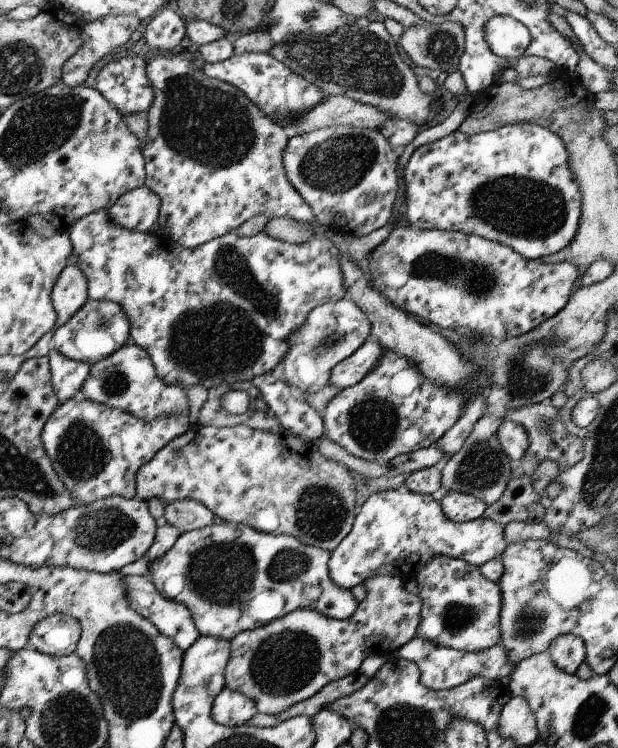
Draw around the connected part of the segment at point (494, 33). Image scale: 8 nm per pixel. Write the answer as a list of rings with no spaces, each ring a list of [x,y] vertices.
[[[502,15],[493,16],[485,24],[485,39],[489,49],[509,63],[518,62],[532,42],[528,28],[516,19]]]

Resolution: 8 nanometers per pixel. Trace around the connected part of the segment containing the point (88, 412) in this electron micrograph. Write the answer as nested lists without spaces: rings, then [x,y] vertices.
[[[72,397],[52,416],[52,424],[43,428],[43,447],[50,460],[56,460],[55,472],[76,503],[89,505],[111,496],[133,499],[137,493],[135,476],[143,464],[150,462],[172,439],[190,434],[194,425],[188,415],[170,415],[148,422],[124,409]]]

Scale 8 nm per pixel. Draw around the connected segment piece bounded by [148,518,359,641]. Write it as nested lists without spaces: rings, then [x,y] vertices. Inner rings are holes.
[[[216,518],[216,520],[207,527],[196,529],[195,531],[186,531],[182,535],[175,546],[172,547],[166,555],[161,556],[157,561],[154,561],[150,564],[149,570],[151,572],[150,578],[155,583],[155,587],[168,599],[179,601],[182,604],[187,605],[189,609],[194,613],[195,624],[199,627],[200,636],[212,635],[215,637],[220,637],[226,640],[231,641],[235,638],[236,635],[239,635],[242,631],[254,630],[258,627],[260,622],[256,622],[254,619],[247,618],[243,614],[243,606],[252,598],[255,597],[258,593],[261,593],[263,590],[268,590],[268,592],[278,592],[280,591],[280,614],[277,614],[277,618],[287,615],[290,611],[295,611],[296,609],[314,609],[316,612],[323,613],[324,616],[330,617],[331,619],[347,619],[354,614],[356,607],[359,602],[356,602],[354,596],[350,589],[340,588],[329,575],[329,560],[331,553],[327,550],[305,545],[301,540],[298,540],[295,536],[292,535],[277,535],[276,533],[265,533],[252,528],[251,526],[242,524],[242,523],[228,523],[222,521],[221,519]],[[304,584],[312,584],[312,586],[319,586],[322,588],[322,596],[320,600],[316,602],[310,602],[302,596],[301,590]]]

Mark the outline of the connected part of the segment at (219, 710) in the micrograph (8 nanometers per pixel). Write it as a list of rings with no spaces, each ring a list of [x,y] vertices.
[[[224,687],[215,698],[211,708],[211,716],[221,725],[240,727],[257,713],[253,700],[246,698],[241,692]]]

